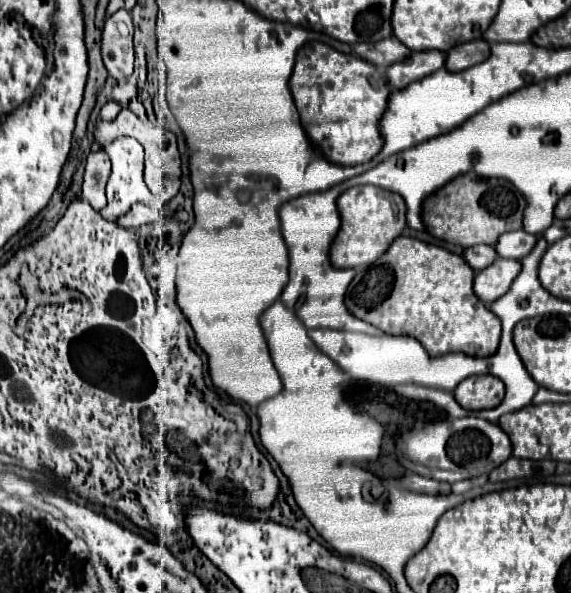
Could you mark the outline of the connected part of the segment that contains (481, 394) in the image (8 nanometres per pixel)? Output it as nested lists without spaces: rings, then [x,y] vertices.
[[[473,375],[457,385],[455,401],[469,411],[493,409],[503,401],[505,385],[495,375]]]

